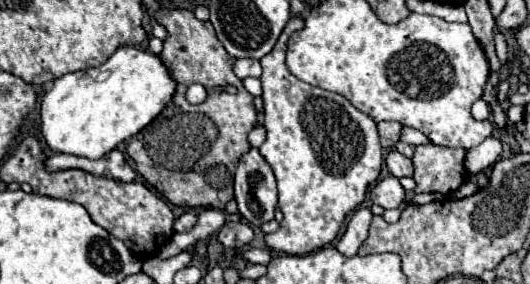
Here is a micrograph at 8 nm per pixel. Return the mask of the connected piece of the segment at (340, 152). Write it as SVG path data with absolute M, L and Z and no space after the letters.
M291 17L275 49L261 59L267 139L259 153L277 177L283 211L279 229L265 235L265 245L289 255L307 255L331 243L347 213L365 201L367 187L379 177L383 165L377 123L369 115L355 109L343 95L307 85L289 73L285 65L287 41L301 27L303 19Z

